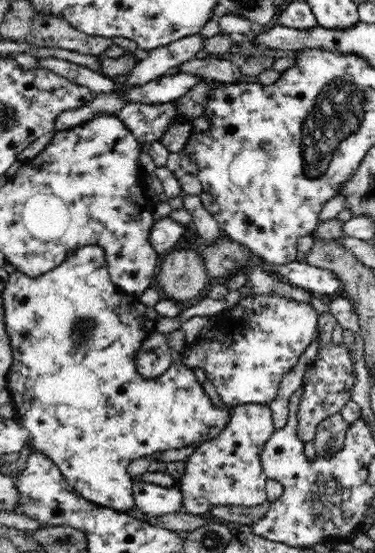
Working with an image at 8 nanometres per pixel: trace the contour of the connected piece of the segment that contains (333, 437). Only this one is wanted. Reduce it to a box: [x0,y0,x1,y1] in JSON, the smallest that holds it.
[314,413,350,456]

